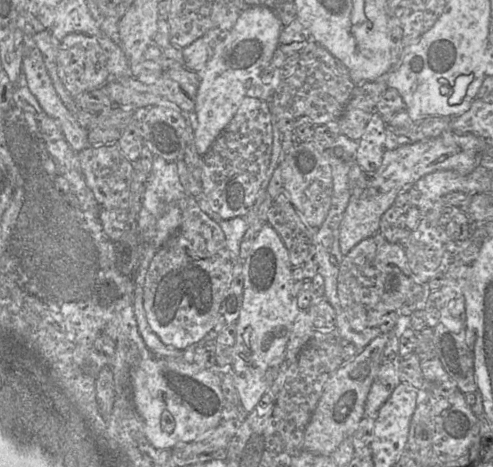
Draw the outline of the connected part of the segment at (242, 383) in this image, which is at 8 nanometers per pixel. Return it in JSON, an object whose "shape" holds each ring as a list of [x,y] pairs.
{"shape":[[[265,224],[243,261],[243,301],[235,322],[230,373],[240,398],[240,405],[251,413],[268,391],[274,367],[281,366],[299,308],[292,295],[292,265],[288,251],[278,235]]]}

